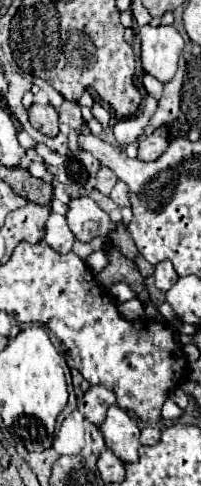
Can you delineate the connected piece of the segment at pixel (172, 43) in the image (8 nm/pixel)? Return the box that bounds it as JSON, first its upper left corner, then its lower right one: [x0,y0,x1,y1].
[139,25,183,83]

